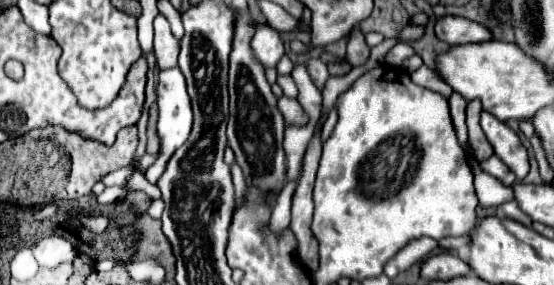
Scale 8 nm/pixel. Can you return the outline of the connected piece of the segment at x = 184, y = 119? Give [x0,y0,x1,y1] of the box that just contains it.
[144,67,192,184]

